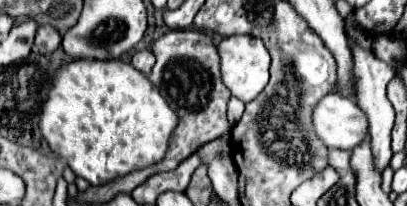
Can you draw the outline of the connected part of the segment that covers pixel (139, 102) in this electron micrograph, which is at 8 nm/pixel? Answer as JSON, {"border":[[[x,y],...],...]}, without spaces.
{"border":[[[74,59],[68,65],[64,63],[54,73],[48,99],[42,105],[38,127],[50,149],[58,153],[78,177],[90,181],[90,185],[102,185],[134,169],[158,163],[168,149],[168,139],[176,123],[178,115],[170,109],[158,87],[152,85],[150,79],[130,63],[122,63],[120,59]]]}

